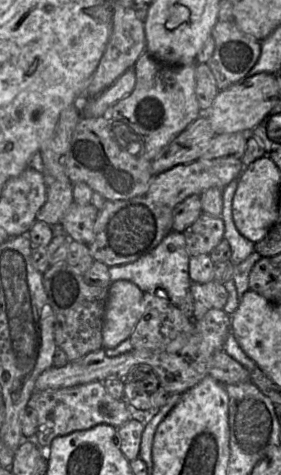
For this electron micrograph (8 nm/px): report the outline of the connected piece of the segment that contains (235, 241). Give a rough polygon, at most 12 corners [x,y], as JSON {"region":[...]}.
{"region":[[239,178],[222,192],[224,239],[230,244],[234,265],[255,251],[255,244],[240,234],[232,216]]}

